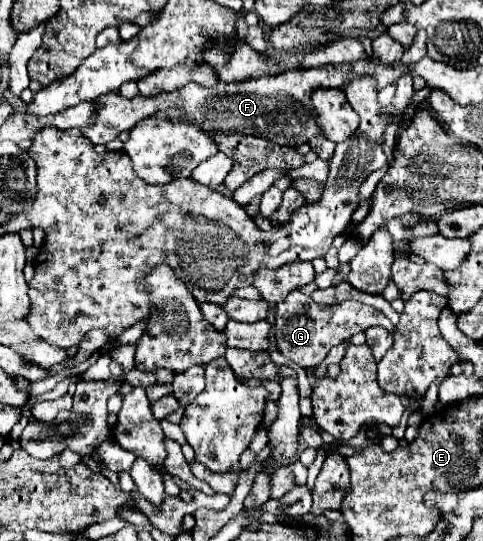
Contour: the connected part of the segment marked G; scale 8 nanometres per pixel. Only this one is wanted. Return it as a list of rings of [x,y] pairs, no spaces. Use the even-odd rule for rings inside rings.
[[[294,291],[290,297],[286,297],[286,301],[276,305],[278,351],[300,367],[314,367],[322,363],[334,345],[372,326],[384,327],[391,333],[395,331],[395,325],[383,313],[356,300],[346,300],[340,305],[318,305],[312,301],[312,297]]]

